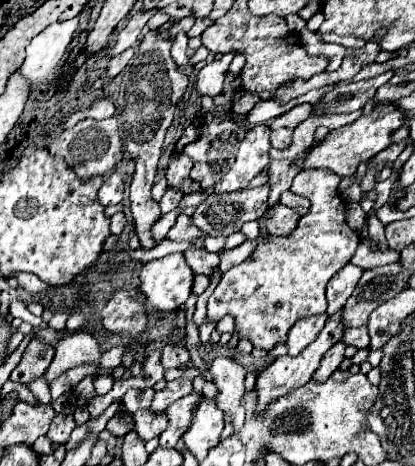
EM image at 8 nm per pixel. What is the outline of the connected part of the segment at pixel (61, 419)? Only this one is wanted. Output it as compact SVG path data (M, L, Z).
M57 414L53 420L51 420L51 426L49 426L49 432L47 436L57 442L57 444L65 444L71 436L75 428L75 422L73 422L73 416L67 416L67 414Z

